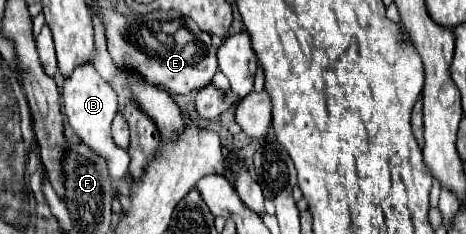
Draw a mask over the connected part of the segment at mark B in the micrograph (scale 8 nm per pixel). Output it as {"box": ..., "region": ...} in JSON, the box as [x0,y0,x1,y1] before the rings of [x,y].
{"box":[61,62,129,192],"region":[[[91,62],[77,66],[69,78],[65,78],[63,88],[61,88],[61,96],[63,96],[63,106],[65,106],[65,114],[67,120],[73,128],[73,132],[87,144],[91,146],[97,154],[101,154],[107,160],[109,166],[109,174],[113,178],[113,186],[117,192],[117,180],[123,178],[127,174],[129,168],[129,154],[121,148],[117,148],[111,140],[111,122],[117,114],[117,94],[115,90],[99,76],[99,72],[95,70],[95,66]]]}

